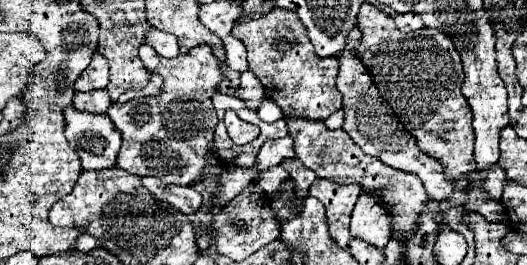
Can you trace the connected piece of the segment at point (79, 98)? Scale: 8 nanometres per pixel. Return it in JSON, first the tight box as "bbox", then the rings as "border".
{"bbox":[73,90,111,114],"border":[[[93,90],[93,92],[75,92],[73,106],[83,112],[93,112],[93,114],[105,114],[109,108],[111,100],[107,90]]]}

